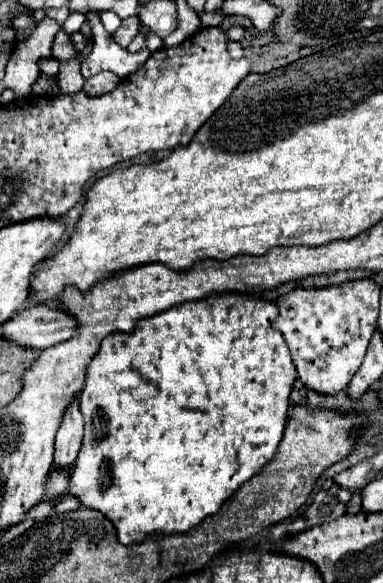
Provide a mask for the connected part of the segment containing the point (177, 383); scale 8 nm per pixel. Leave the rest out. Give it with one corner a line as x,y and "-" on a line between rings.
223,292
223,294
213,294
205,296
203,300
189,300
183,302
181,306
175,306
171,310
159,312
157,316
143,318
135,324
135,330
125,334
125,332
113,332
103,338
99,352
93,356
91,364
87,366
87,378
85,386
79,394
79,406
85,416
85,438
73,468
73,476
69,482
69,490
65,492
55,502
44,502
35,506
25,520
32,518
42,521
47,518
53,506
64,500
69,494
79,496
85,508
95,508
103,512
117,528
117,536
121,544
133,544
141,542
147,534
153,532
187,532
189,528
197,526
205,516
215,514
221,504
253,474
265,468
277,454
277,448
283,440
283,428
287,420
287,410
289,410
289,394
293,388
293,382
297,378
297,370
293,366
293,358
289,354
289,348
285,346
285,338
281,338
281,332
273,328
273,322
277,320
277,304
271,300
265,300
261,296
251,296
251,294
241,294
241,292

